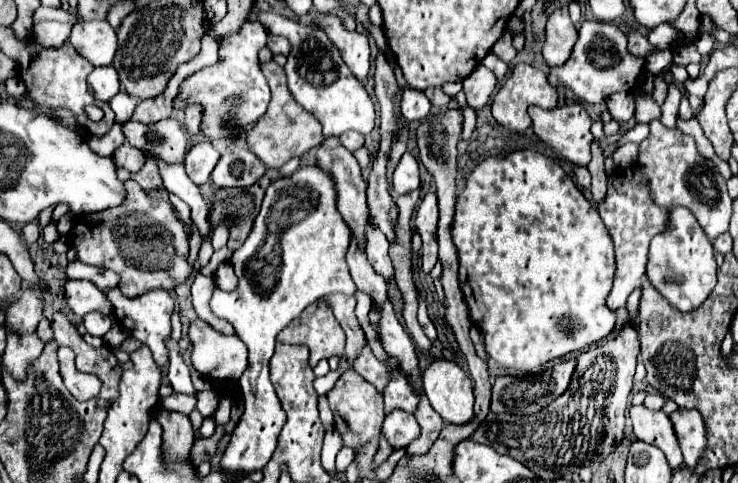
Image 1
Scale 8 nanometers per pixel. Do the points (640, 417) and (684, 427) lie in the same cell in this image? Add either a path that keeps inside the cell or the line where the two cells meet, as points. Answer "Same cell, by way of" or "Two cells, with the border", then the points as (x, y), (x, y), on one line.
Two cells, with the border (669, 416), (675, 435), (677, 436), (677, 441), (679, 442), (682, 455), (684, 457), (684, 463)

